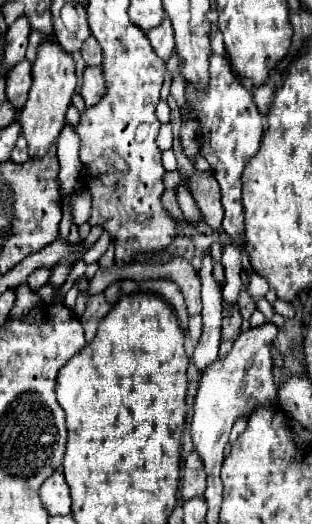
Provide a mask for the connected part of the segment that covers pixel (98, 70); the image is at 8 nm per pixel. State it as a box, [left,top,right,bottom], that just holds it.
[81,66,107,106]

